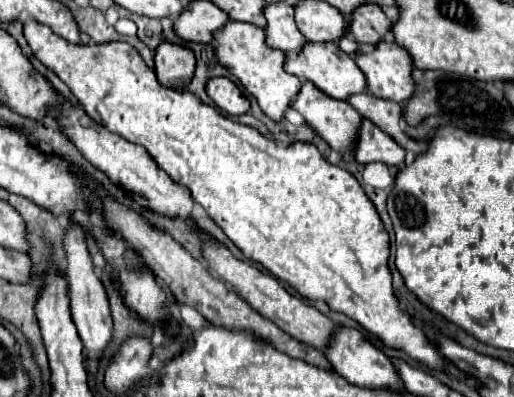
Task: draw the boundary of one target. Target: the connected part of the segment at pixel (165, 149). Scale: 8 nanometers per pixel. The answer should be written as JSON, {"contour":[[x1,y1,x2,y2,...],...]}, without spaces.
{"contour":[[28,20,24,28,34,56,46,68,56,72,84,106,86,114,128,142,144,146,158,168,162,168,176,184,190,190,192,200,208,212,246,258,262,264,276,278,296,288,304,298,326,300,332,310,354,318,386,346,404,350,410,358,420,360,430,368,444,368,452,378,462,378,462,374,440,356,436,346,426,340,422,328,414,326,408,314,400,310,388,270,388,232,362,186,348,170,324,160,312,144,296,142,282,148,274,140,264,138,256,128,234,122,212,106,202,104,194,94,162,86,154,70,150,70,140,54,126,42,76,46,36,20]]}

